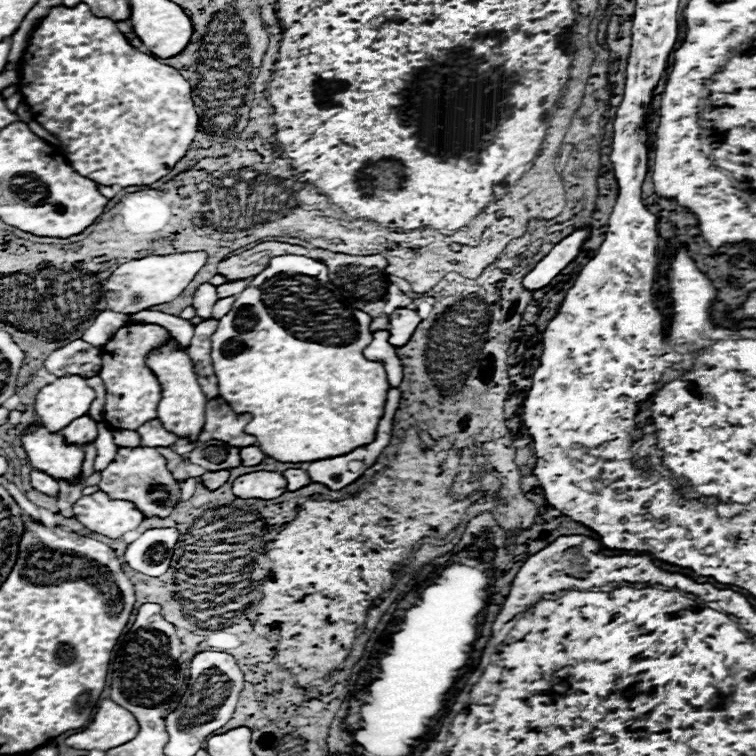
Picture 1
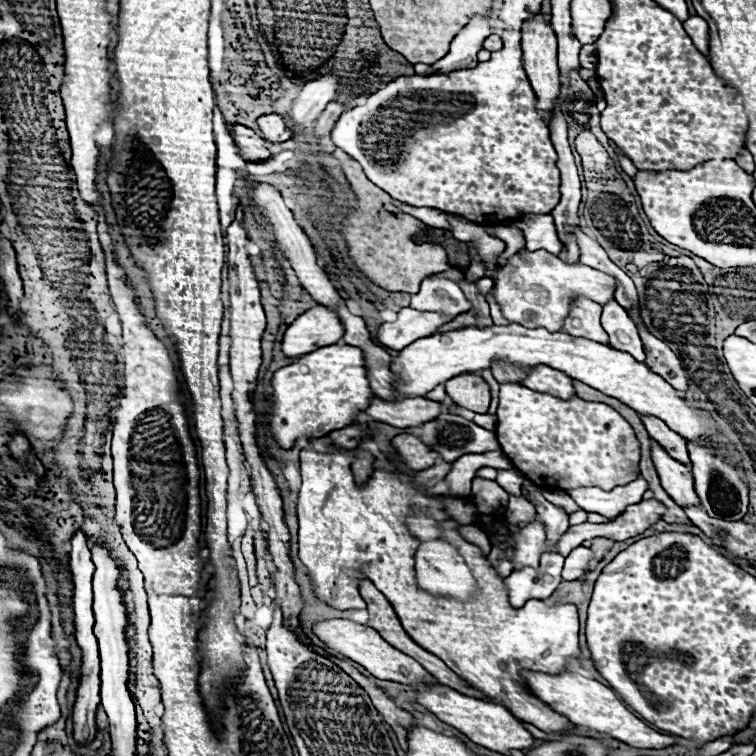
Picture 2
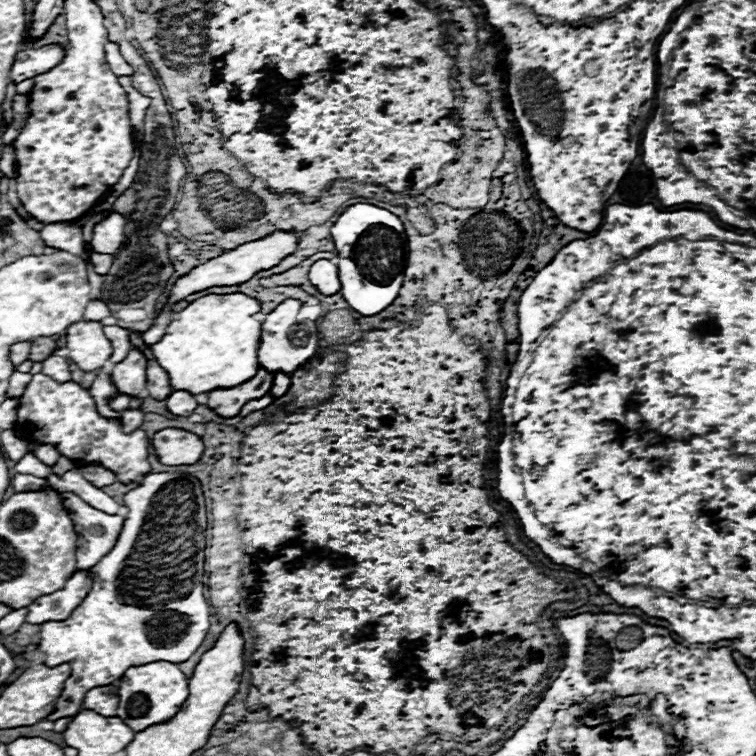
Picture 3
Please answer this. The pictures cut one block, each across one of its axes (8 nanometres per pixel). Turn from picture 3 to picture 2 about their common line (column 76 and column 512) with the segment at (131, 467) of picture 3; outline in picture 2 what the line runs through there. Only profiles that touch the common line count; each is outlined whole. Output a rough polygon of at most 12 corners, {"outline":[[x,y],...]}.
{"outline":[[500,384],[502,452],[540,488],[640,476],[614,408]]}

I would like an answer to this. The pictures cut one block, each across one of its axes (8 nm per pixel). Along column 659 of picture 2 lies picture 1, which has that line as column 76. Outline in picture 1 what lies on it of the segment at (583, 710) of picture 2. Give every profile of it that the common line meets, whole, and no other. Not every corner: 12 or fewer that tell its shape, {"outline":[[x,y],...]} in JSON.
{"outline":[[110,698],[64,740],[78,750],[110,750],[138,734],[136,718]]}

